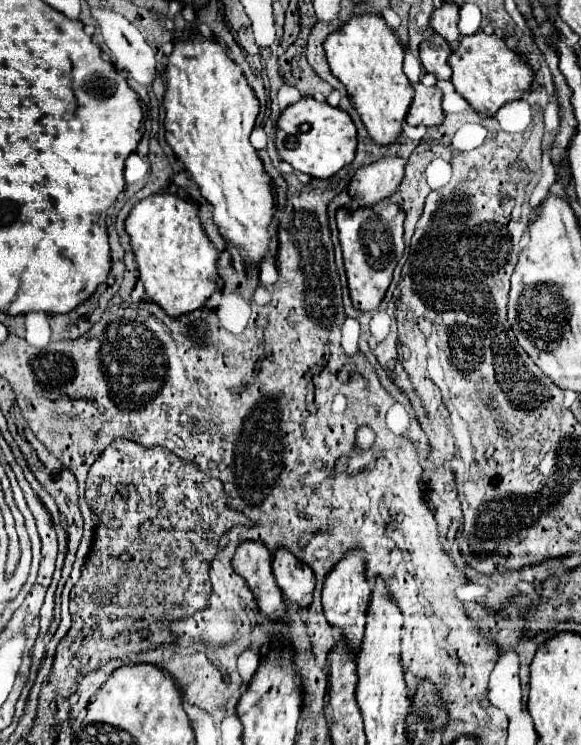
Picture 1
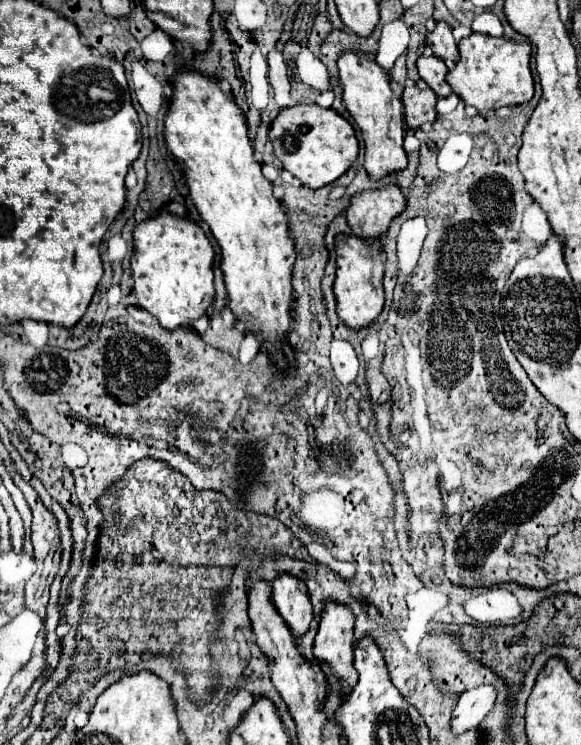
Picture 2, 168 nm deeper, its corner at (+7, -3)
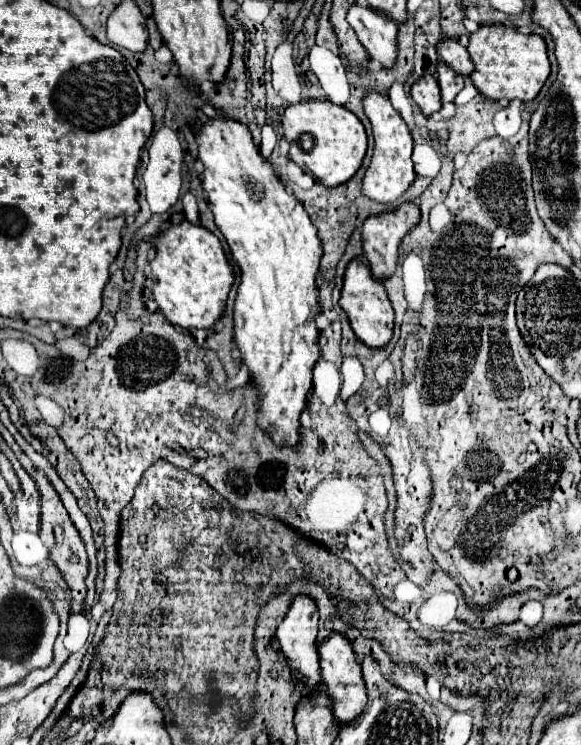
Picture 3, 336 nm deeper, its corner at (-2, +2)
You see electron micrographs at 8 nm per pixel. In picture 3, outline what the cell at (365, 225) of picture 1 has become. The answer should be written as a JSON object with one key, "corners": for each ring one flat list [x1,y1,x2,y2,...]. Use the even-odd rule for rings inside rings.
{"corners":[[353,260,345,272,345,284,341,290,339,306,345,310,355,336,373,350,379,350,389,344,393,338,393,308,387,298,387,292,381,282,375,282,369,276,369,266,363,260]]}

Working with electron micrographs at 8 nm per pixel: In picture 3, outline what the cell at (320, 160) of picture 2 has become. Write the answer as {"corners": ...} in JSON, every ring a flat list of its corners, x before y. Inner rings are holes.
{"corners":[[307,100,285,108,281,118,283,136,289,142,289,158,299,164,323,186,339,186,347,182,363,162,367,152,367,134,359,118,345,106,337,106,329,100]]}

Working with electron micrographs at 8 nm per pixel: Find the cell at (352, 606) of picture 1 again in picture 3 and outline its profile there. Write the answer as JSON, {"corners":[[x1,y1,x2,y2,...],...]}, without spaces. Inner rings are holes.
{"corners":[[331,634,323,644,319,644,319,656,321,656,321,676,325,684,325,692,331,698,331,710,339,724,353,722,357,714,365,708,367,694,365,694,365,682,361,676,361,666,357,664,357,656,349,644,347,638,341,638,341,634]]}

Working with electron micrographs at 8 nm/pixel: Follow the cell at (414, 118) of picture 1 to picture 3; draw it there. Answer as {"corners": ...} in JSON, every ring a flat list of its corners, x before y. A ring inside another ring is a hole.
{"corners":[[421,76,413,86,411,86,411,98,417,102,421,112,425,116,431,116,433,112,441,110,441,94,439,94,439,84,435,76]]}

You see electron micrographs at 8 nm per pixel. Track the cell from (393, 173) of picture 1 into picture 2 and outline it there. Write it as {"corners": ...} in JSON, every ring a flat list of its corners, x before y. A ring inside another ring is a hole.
{"corners":[[384,185,380,189,352,195,346,219,358,237,382,237,390,221,406,209,404,193,398,185]]}

